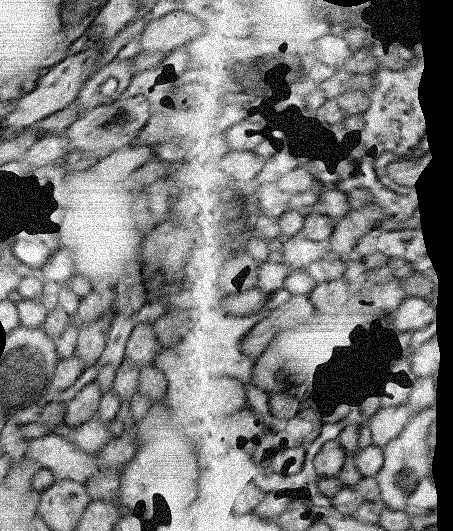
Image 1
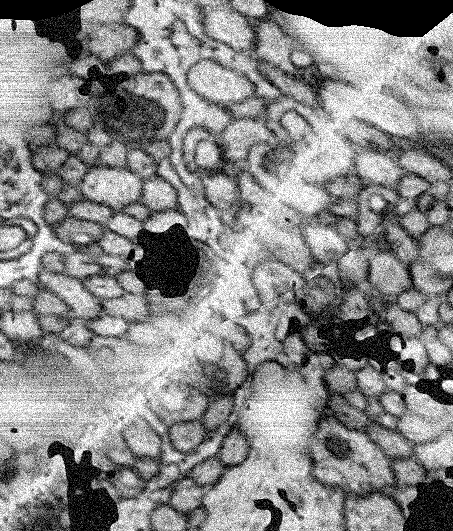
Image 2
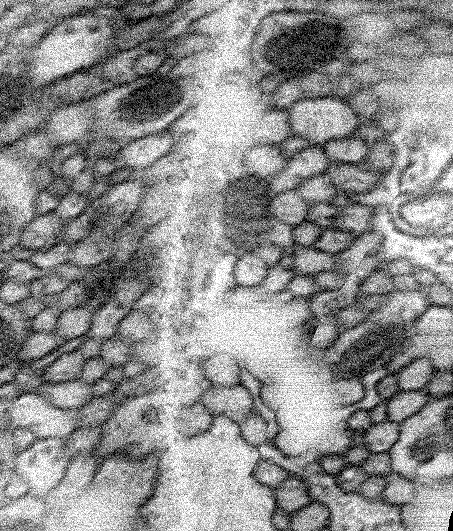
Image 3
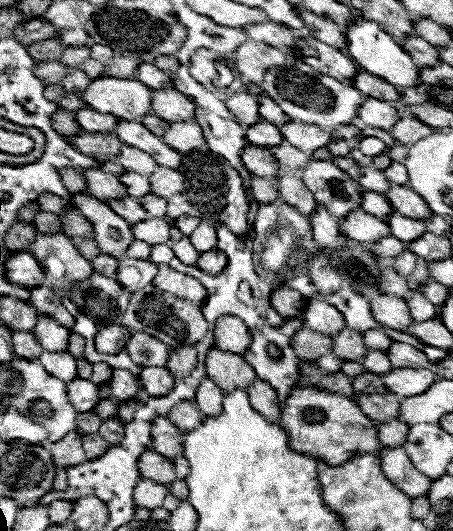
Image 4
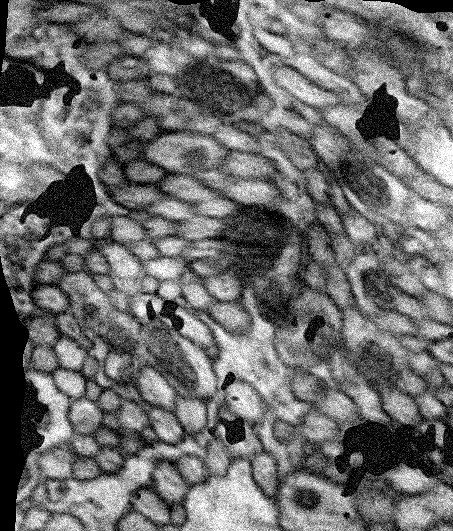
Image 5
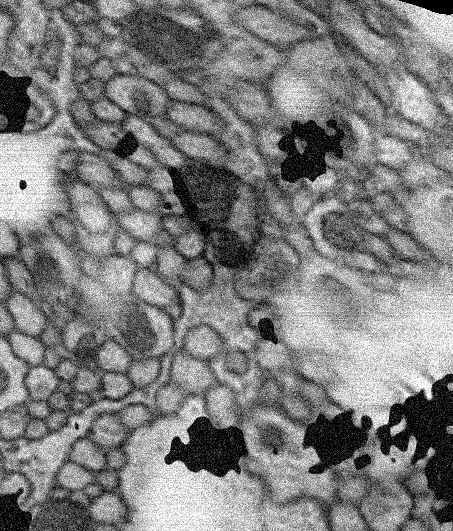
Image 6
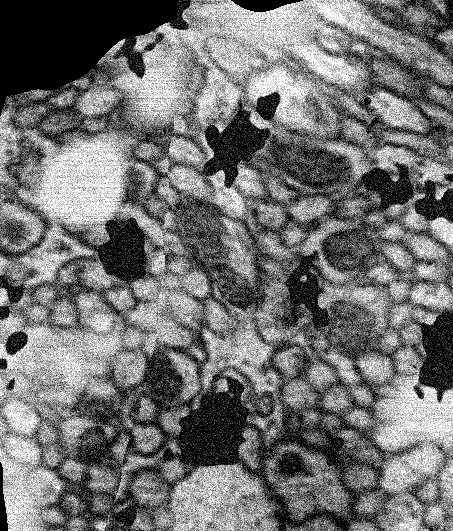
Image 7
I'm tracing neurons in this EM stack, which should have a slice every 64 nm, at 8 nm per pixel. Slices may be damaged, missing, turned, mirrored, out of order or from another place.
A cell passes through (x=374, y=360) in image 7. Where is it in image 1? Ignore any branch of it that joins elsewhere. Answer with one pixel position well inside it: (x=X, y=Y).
(x=91, y=340)

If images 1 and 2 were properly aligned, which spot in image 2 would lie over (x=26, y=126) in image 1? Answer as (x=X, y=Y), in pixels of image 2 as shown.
(x=390, y=134)

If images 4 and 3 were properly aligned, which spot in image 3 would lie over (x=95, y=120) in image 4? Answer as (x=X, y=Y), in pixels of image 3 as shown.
(x=346, y=149)

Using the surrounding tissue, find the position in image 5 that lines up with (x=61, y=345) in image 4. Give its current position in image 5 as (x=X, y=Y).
(x=75, y=365)

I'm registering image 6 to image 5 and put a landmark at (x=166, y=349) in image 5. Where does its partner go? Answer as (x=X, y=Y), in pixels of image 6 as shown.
(x=132, y=322)

